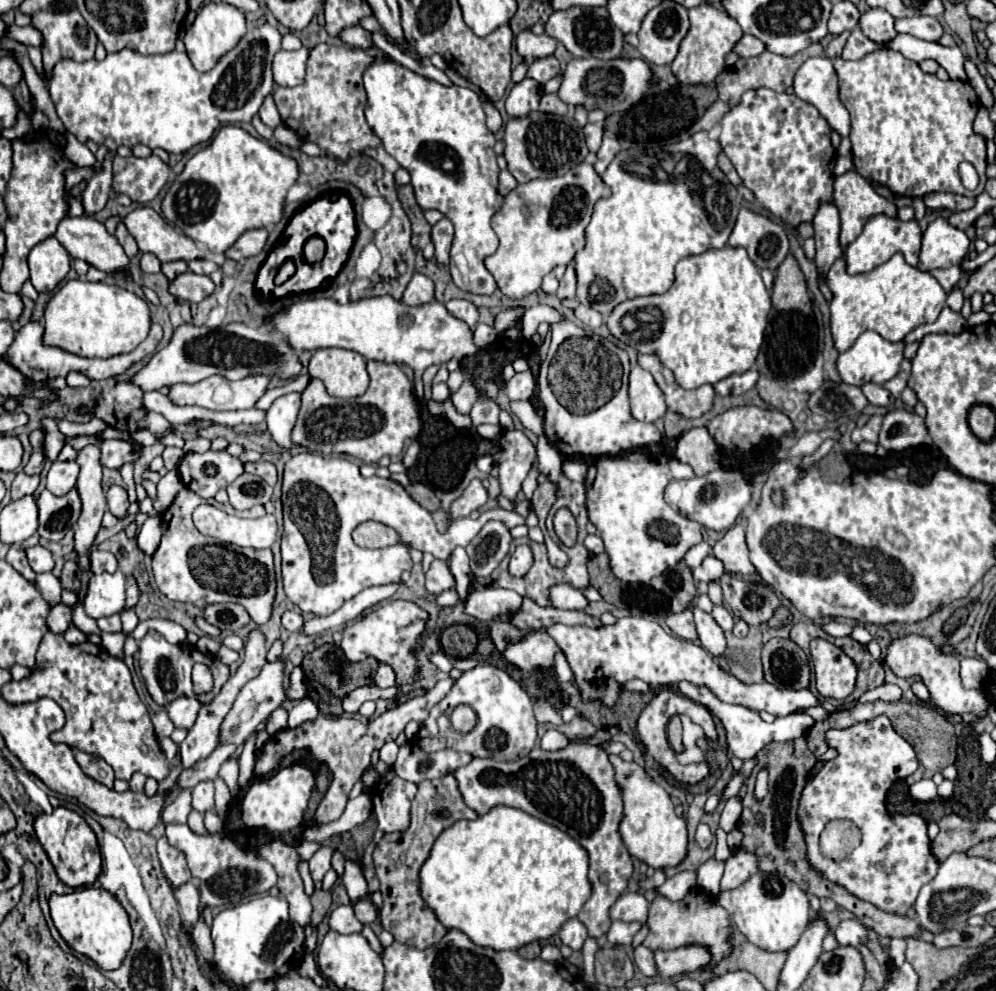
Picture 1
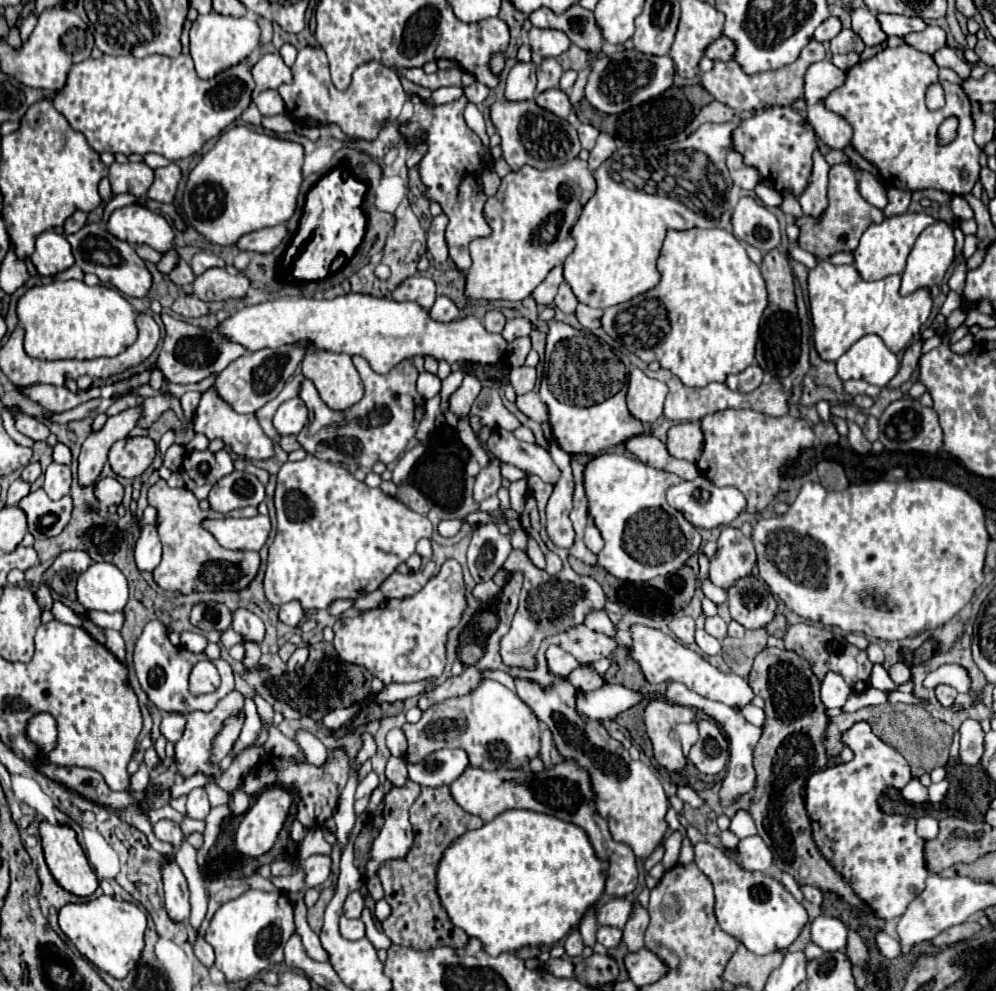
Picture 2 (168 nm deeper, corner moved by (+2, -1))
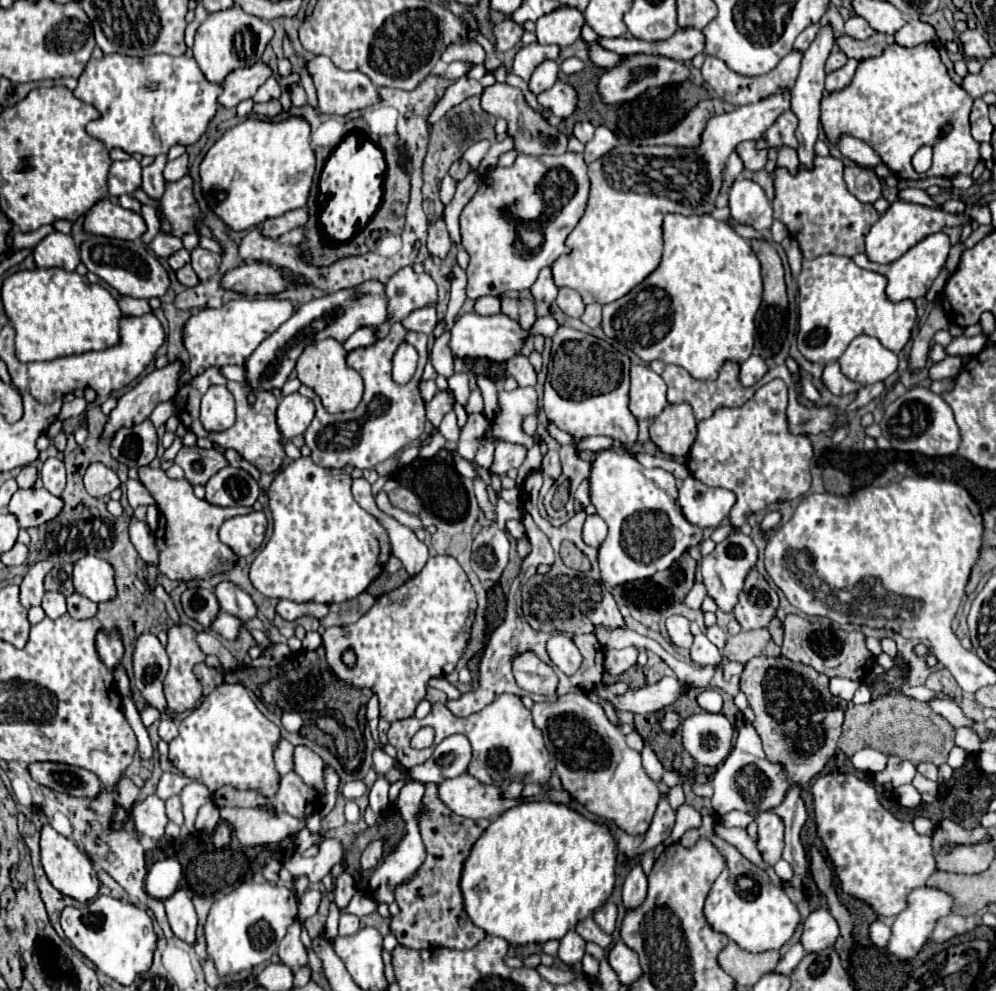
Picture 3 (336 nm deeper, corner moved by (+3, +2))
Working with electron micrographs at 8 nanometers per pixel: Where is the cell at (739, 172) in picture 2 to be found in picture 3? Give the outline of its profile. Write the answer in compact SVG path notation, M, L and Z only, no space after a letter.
M741 142L735 150L743 162L743 166L751 172L759 172L767 164L767 150L755 150L755 142Z

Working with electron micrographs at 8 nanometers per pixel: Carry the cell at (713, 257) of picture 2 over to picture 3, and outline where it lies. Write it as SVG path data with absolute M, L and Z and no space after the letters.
M667 214L663 222L663 260L639 286L617 302L603 306L603 332L633 350L643 362L663 360L683 366L697 380L715 380L725 362L745 362L753 350L755 314L761 304L763 280L751 244L713 216Z

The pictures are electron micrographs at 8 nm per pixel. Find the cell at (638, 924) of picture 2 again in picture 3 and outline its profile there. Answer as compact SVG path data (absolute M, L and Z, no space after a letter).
M641 864L633 866L625 884L623 884L623 904L627 910L639 908L647 898L647 878L641 870Z

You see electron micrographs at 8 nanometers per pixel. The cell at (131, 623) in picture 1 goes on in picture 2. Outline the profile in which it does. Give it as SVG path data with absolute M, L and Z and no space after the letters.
M84 611L84 617L104 629L116 629L120 631L122 623L124 623L124 615L122 613L94 613L94 611Z

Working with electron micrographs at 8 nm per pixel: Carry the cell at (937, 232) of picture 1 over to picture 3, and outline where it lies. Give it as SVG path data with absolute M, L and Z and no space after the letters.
M935 232L935 234L925 236L921 242L917 242L913 248L909 248L897 262L893 262L889 266L877 266L877 264L873 264L873 262L869 262L869 258L865 254L857 254L857 256L853 256L853 260L861 268L875 270L875 272L887 276L887 298L893 300L893 302L899 302L899 300L905 300L905 298L917 300L919 296L927 294L927 290L931 288L931 284L939 276L941 268L945 266L949 250L951 250L949 236L945 232Z

